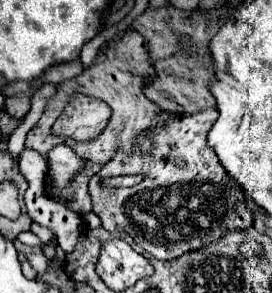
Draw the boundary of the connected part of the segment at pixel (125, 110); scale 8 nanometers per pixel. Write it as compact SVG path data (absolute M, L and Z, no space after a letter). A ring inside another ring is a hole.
M128 31L128 33L122 33L120 41L112 43L112 47L106 53L98 55L96 61L88 69L84 69L78 77L58 85L56 95L52 95L48 99L42 117L28 131L26 143L24 143L26 149L34 149L44 159L48 159L50 149L62 143L62 137L54 137L48 131L50 131L52 123L60 117L70 97L76 95L76 93L82 93L82 95L88 95L88 97L96 97L96 99L108 103L110 109L112 109L112 119L106 125L106 129L102 131L102 135L92 143L74 143L72 139L64 141L64 145L74 149L74 153L80 159L84 159L84 169L82 169L82 173L76 173L76 179L72 179L72 185L66 185L64 189L56 189L52 185L52 181L46 179L44 181L44 189L46 189L46 195L50 199L60 201L62 205L66 205L68 209L72 209L74 213L84 217L86 213L92 211L92 203L90 203L90 195L88 195L88 181L92 179L92 175L96 175L116 153L126 153L126 155L140 153L144 157L150 155L150 151L152 151L152 133L150 131L154 131L154 127L158 127L158 125L164 125L172 117L168 111L160 109L156 103L146 99L146 95L142 93L142 85L148 79L154 79L154 77L156 77L156 71L154 71L152 61L150 61L150 51L148 51L146 39L140 37L134 31ZM144 133L146 133L146 137L138 145L138 137L144 135Z

